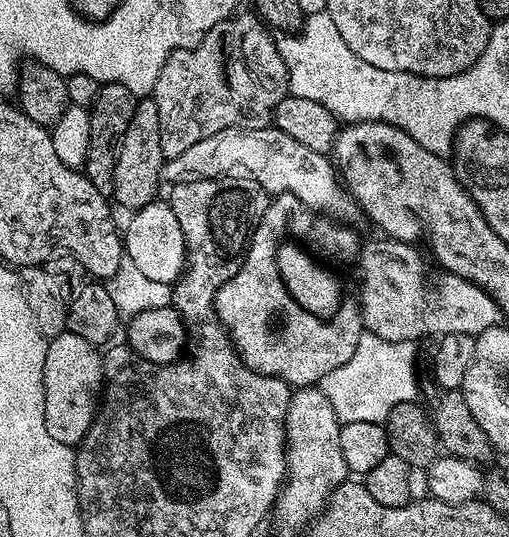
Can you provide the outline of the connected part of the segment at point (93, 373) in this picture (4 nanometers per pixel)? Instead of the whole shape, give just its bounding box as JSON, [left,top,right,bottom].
[43,330,103,446]

